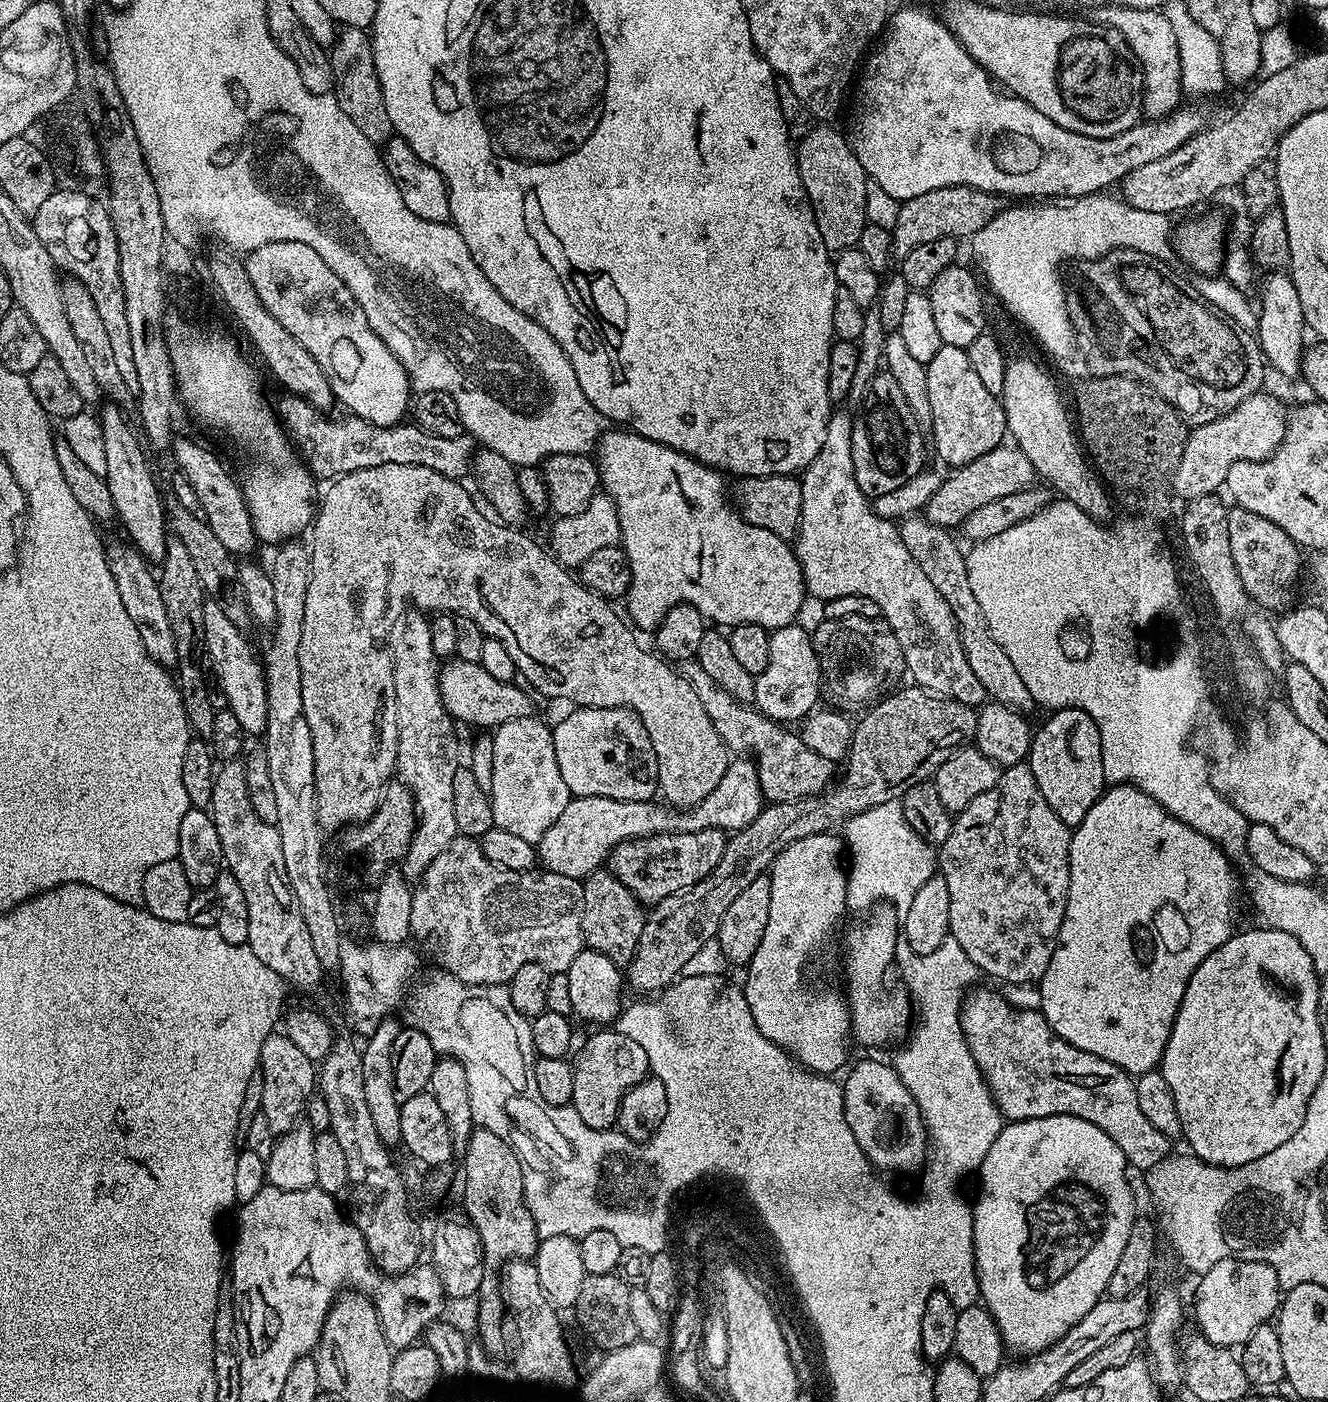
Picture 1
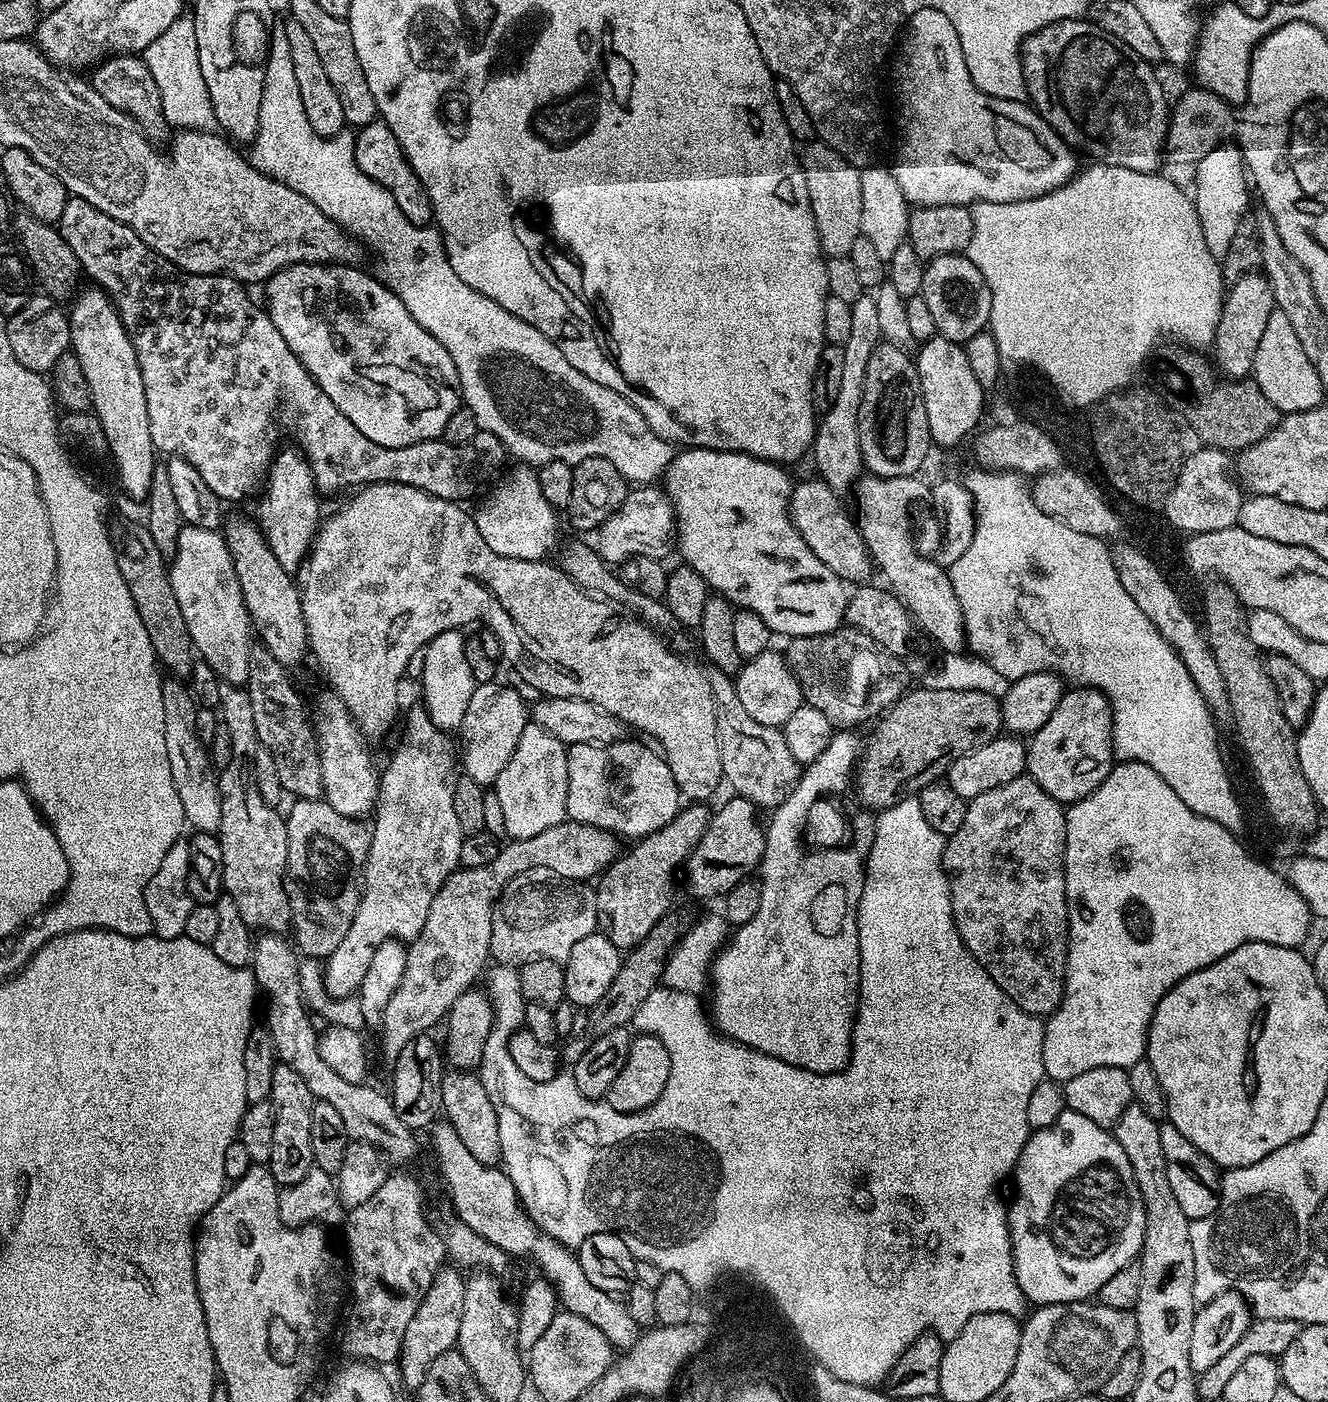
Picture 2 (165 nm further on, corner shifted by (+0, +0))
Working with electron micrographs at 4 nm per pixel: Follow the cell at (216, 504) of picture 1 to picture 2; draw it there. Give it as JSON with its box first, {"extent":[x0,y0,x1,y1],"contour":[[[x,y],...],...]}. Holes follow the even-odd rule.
{"extent":[222,520,310,670],"contour":[[[230,520],[223,525],[222,535],[232,555],[234,574],[238,574],[238,586],[242,586],[242,598],[246,602],[248,617],[252,619],[252,627],[258,633],[259,643],[268,648],[270,654],[274,654],[274,658],[278,658],[278,662],[282,662],[285,668],[289,670],[295,669],[295,664],[302,663],[304,656],[306,660],[310,652],[306,618],[302,610],[300,588],[297,581],[296,584],[292,581],[295,580],[293,573],[282,570],[278,558],[274,558],[274,554],[270,550],[267,535],[257,523],[254,525],[248,520]]]}

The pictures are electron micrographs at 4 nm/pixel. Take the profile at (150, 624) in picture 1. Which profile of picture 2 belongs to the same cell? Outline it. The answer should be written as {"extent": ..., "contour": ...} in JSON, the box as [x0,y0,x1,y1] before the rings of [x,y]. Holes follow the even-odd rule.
{"extent":[162,678,222,833],"contour":[[[168,678],[162,683],[162,710],[166,730],[166,758],[170,758],[170,778],[182,801],[185,821],[195,831],[219,833],[222,818],[220,782],[212,766],[209,749],[199,740],[195,714],[198,701],[188,693],[183,679]]]}

